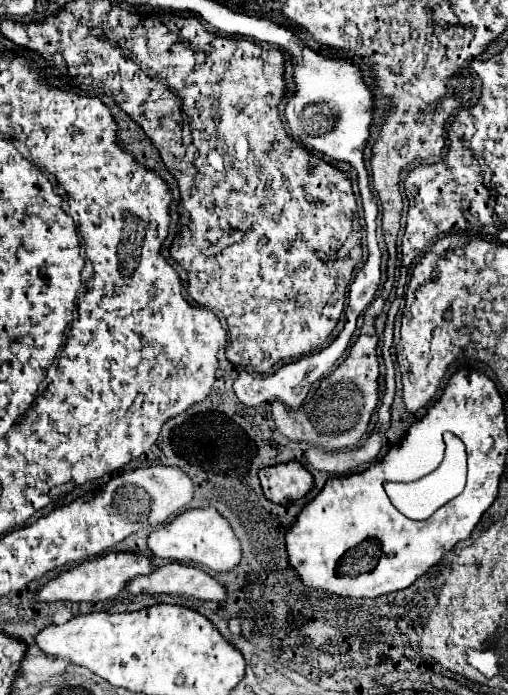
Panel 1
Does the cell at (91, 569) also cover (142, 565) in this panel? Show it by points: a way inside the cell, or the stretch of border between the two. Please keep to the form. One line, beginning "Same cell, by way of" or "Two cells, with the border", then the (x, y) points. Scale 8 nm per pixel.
Same cell, by way of (116, 571)

